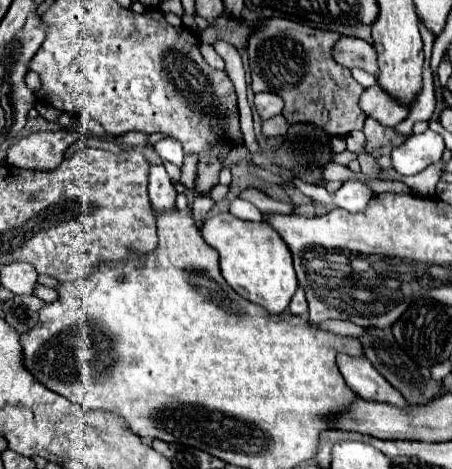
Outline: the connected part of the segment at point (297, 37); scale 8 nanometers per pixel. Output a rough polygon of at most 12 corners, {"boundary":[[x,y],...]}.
{"boundary":[[261,20],[253,92],[289,124],[363,130],[363,86],[331,58],[341,34]]}

